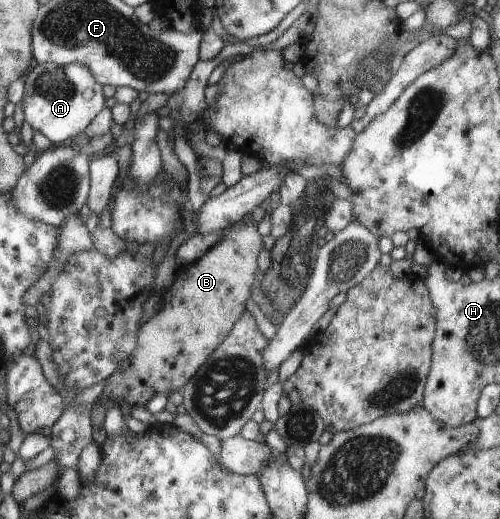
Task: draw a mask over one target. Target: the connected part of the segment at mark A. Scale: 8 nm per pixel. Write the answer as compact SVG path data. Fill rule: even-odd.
M36 63L24 76L23 81L24 95L20 104L24 122L32 131L38 131L54 145L63 144L66 139L82 132L90 121L105 109L102 87L83 63Z

